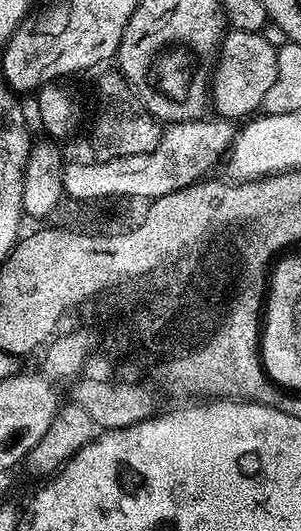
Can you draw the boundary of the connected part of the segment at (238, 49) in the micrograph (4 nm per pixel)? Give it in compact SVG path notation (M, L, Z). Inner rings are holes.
M230 31L220 51L219 75L215 82L215 108L222 117L249 118L261 108L267 90L271 90L277 73L277 49L260 32Z

